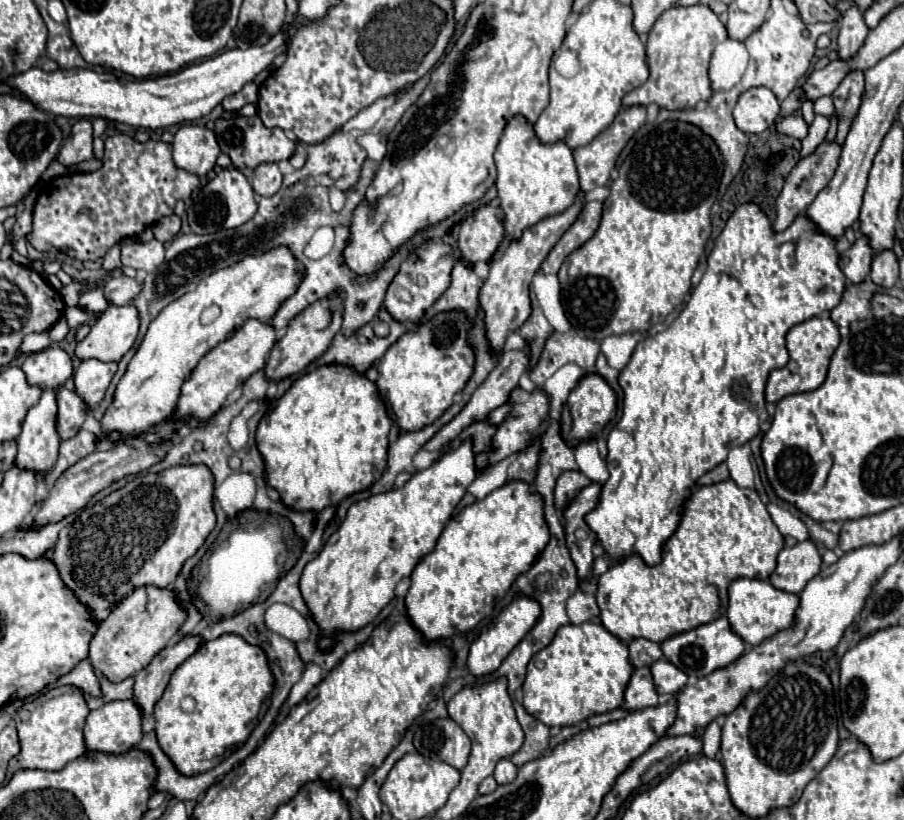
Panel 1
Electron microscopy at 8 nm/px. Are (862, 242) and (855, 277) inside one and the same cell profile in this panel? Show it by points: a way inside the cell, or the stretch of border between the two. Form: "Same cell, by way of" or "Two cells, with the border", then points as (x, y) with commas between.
Same cell, by way of (856, 260)

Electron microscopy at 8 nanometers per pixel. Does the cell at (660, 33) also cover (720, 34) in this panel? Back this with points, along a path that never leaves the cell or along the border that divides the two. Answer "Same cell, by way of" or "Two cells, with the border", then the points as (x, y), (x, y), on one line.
Same cell, by way of (683, 30)

